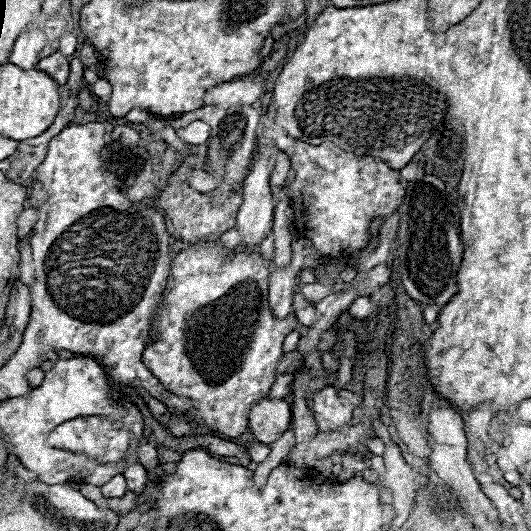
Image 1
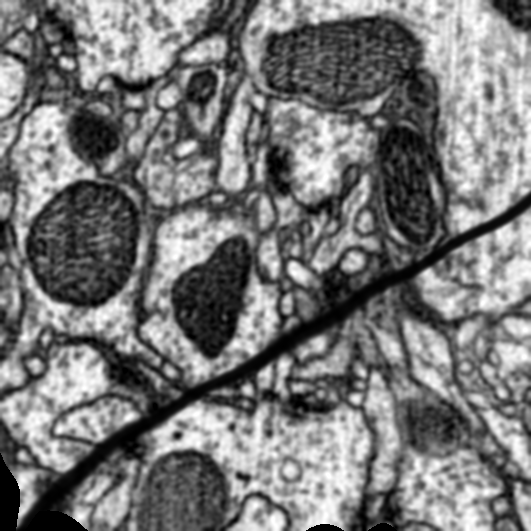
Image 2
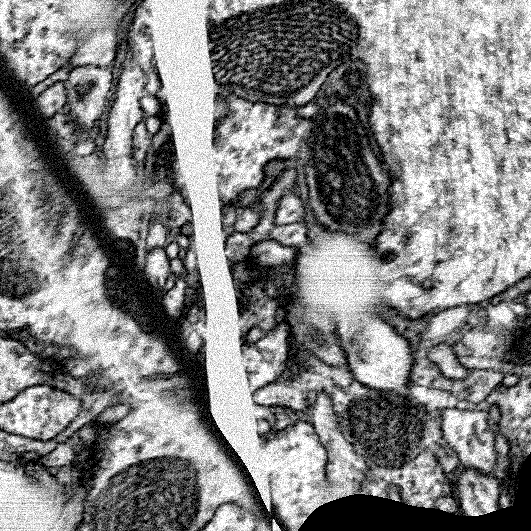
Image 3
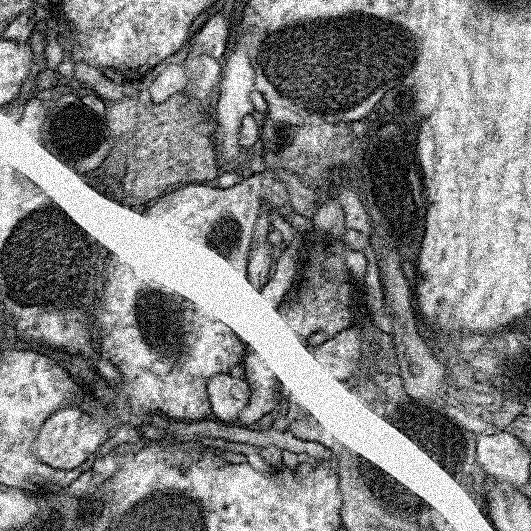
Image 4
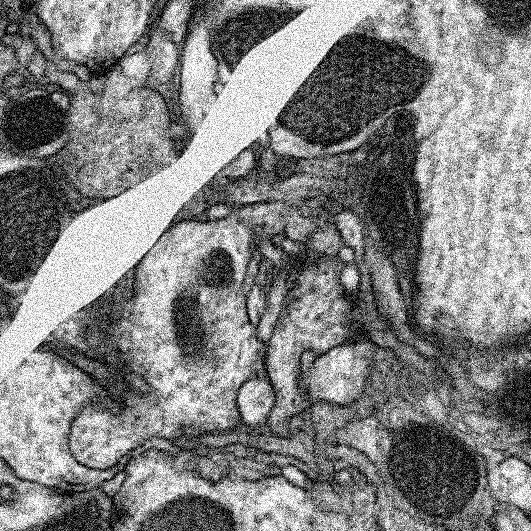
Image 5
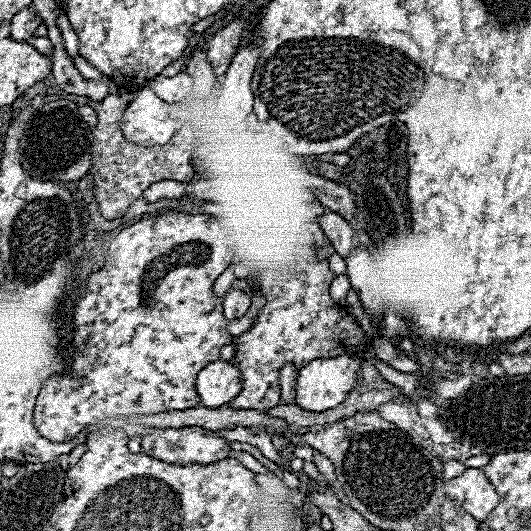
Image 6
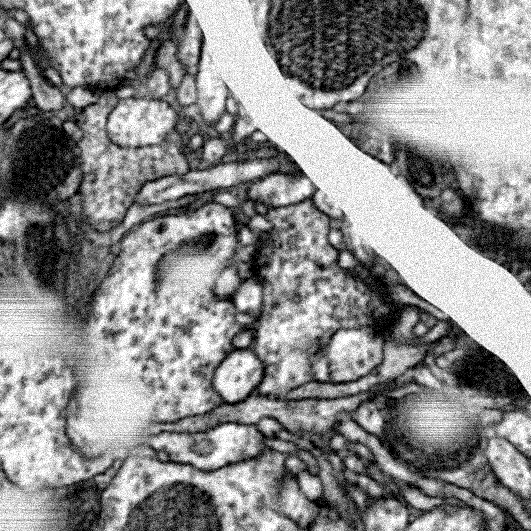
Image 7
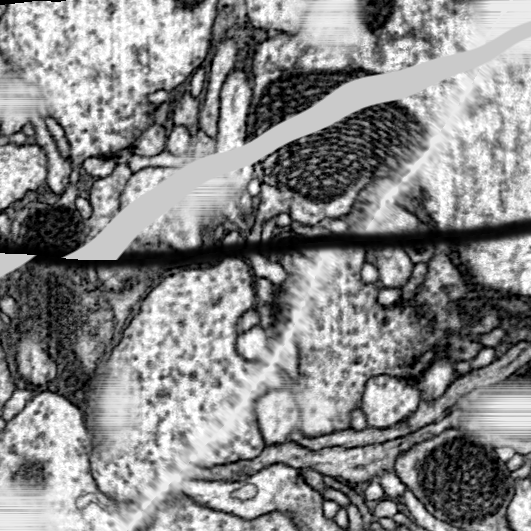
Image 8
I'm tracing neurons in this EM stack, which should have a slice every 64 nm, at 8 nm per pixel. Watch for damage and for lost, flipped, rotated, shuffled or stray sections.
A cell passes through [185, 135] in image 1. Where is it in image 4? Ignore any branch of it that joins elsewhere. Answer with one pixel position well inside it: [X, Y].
[172, 81]

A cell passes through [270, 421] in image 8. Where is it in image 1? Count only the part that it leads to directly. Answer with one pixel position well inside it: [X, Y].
[270, 420]

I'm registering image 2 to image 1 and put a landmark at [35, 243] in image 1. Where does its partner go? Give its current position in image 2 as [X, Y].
[17, 225]

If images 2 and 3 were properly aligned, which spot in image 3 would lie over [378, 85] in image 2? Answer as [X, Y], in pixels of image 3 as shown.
[313, 69]

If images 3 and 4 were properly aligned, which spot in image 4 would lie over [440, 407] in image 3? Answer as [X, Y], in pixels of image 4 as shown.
[472, 430]

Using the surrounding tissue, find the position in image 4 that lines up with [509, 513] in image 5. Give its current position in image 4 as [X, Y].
[499, 485]

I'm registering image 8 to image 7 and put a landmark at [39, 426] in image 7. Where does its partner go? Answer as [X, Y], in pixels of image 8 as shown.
[64, 476]

